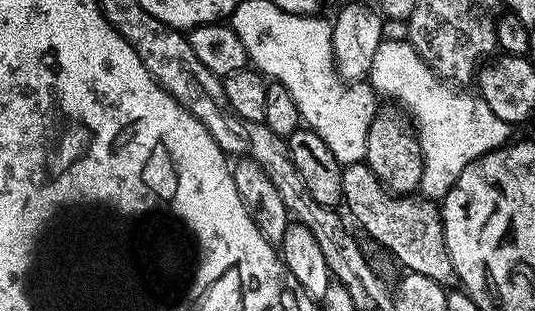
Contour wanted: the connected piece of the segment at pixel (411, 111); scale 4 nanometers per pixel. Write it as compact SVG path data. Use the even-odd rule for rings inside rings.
M382 38L371 60L367 82L382 100L392 101L411 120L423 157L419 191L426 199L444 200L467 165L510 142L510 124L499 121L480 94L465 91L469 89L462 89L436 75L404 38Z

